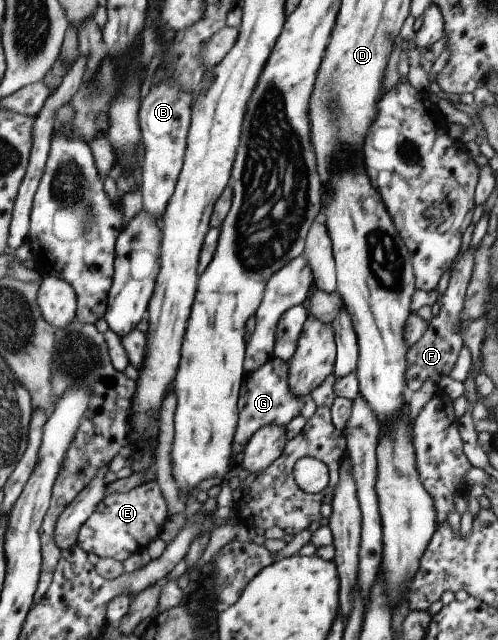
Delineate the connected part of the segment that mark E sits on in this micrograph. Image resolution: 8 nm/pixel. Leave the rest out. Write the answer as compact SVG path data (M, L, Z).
M156 481L143 482L129 491L103 496L91 515L79 526L76 544L86 554L122 562L157 537L167 518L166 505Z

